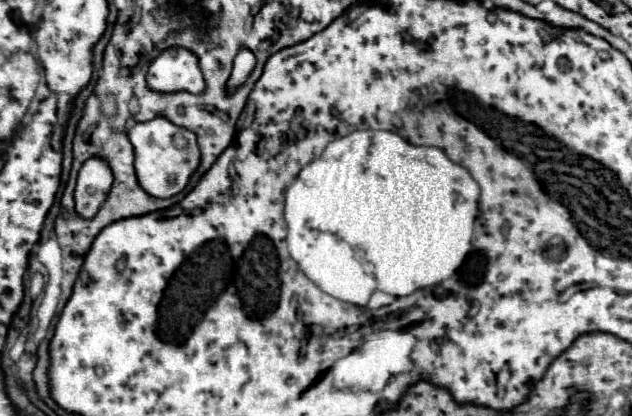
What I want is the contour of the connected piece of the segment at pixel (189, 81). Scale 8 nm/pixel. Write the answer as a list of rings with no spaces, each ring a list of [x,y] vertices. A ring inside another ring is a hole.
[[[168,48],[152,64],[146,74],[148,88],[154,92],[192,92],[204,90],[204,76],[194,52],[186,48]]]

